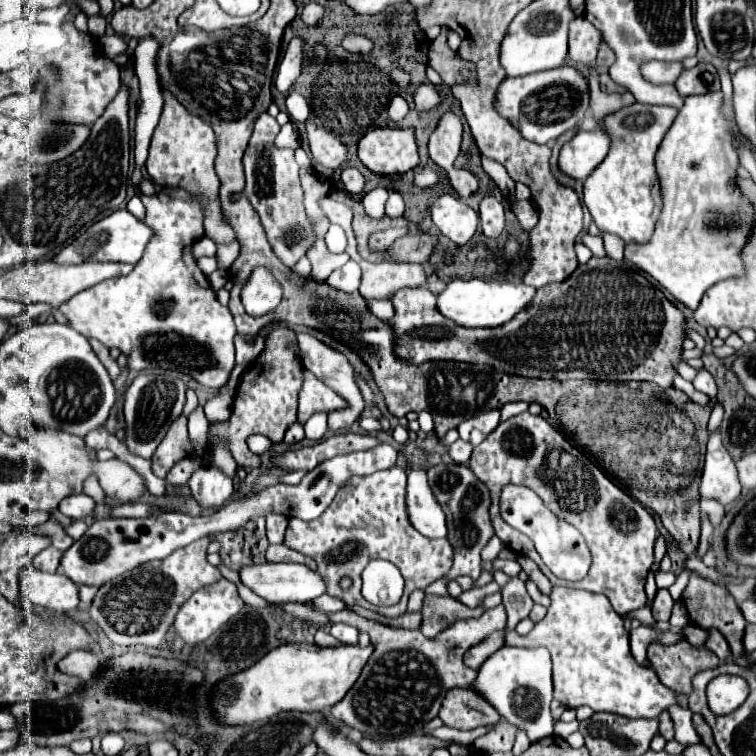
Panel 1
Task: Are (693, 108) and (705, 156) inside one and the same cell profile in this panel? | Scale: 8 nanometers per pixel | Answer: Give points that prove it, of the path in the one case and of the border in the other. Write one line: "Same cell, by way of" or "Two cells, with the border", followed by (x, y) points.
Same cell, by way of (704, 127)

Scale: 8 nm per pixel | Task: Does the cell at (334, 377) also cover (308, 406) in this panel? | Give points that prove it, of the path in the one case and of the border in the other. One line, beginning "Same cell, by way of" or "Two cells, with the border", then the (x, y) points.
Two cells, with the border (305, 369), (313, 372), (318, 380), (325, 382), (326, 386), (334, 390), (339, 399), (343, 399), (343, 408), (327, 413)

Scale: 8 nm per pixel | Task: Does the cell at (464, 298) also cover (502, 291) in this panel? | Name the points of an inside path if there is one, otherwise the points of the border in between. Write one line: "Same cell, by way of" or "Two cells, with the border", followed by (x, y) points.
Same cell, by way of (483, 301)

